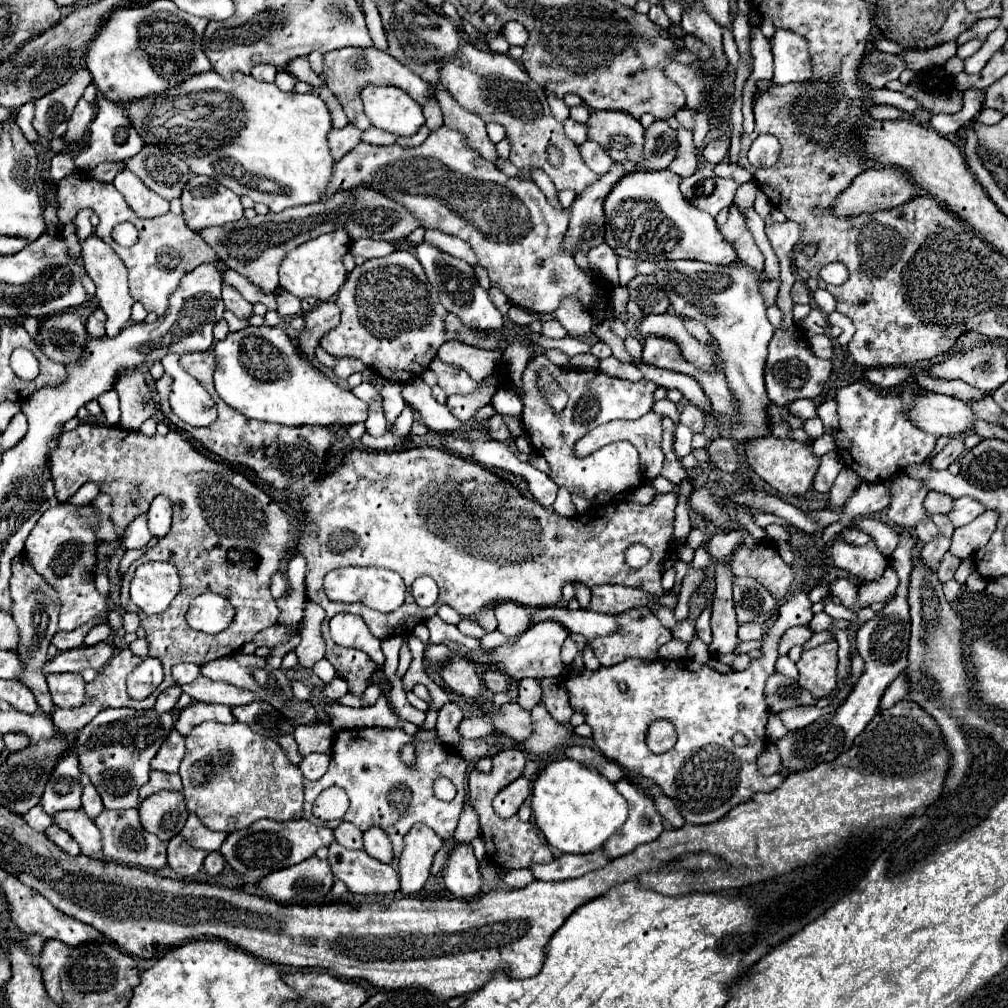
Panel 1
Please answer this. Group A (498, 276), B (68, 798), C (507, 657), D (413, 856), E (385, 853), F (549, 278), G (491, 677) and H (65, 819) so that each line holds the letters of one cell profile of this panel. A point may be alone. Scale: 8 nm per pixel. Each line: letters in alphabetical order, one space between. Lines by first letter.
A F
B
C
D
E
G
H

